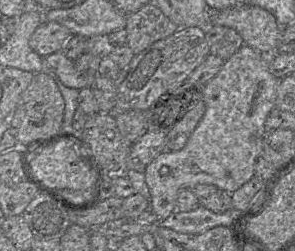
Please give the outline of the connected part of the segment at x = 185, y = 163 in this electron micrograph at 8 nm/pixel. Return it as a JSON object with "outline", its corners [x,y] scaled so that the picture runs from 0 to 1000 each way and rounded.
{"outline":[[[834,175],[763,239],[736,299],[685,347],[695,446],[631,578],[607,602],[556,598],[492,673],[508,841],[529,876],[553,880],[593,841],[597,785],[617,749],[712,733],[783,773],[864,697],[898,486],[936,422],[946,319],[915,287],[908,231]]]}

